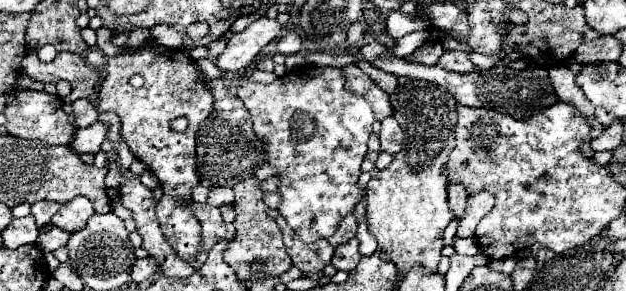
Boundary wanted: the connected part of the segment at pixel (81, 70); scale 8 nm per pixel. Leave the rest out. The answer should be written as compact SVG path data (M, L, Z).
M59 52L57 58L49 64L39 62L35 54L27 54L21 62L21 72L41 82L59 82L67 80L73 84L73 90L81 92L81 96L93 96L99 90L101 72L85 62L81 54Z

